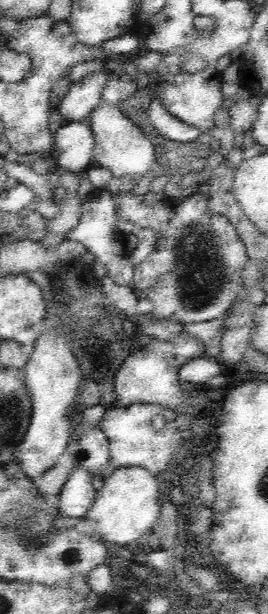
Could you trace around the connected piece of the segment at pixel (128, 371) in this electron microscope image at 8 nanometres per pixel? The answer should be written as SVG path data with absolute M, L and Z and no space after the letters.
M185 331L177 334L169 340L160 340L149 338L149 342L139 348L137 352L131 352L117 374L115 374L114 386L115 401L114 404L129 406L135 403L147 403L159 405L161 408L173 408L181 406L181 400L177 396L181 394L179 388L179 370L188 360L201 356L205 350L206 343L201 337L191 335Z

